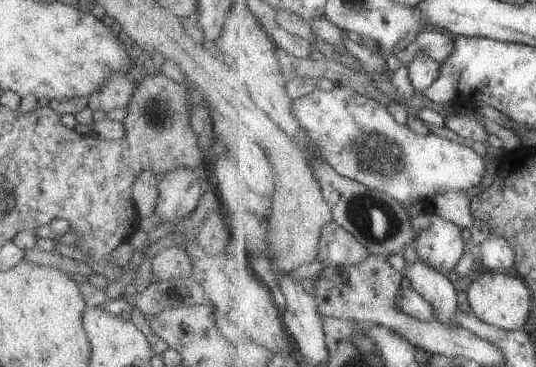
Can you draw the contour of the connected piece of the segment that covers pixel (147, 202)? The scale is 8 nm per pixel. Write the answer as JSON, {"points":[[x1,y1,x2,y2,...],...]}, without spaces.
{"points":[[141,171,135,175,131,201,138,217,150,216,154,213,158,197,158,180,151,171]]}

